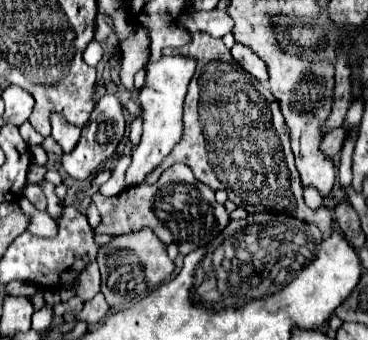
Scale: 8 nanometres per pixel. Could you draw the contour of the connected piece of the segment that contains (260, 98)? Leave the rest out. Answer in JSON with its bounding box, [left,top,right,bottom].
[145,37,333,239]

